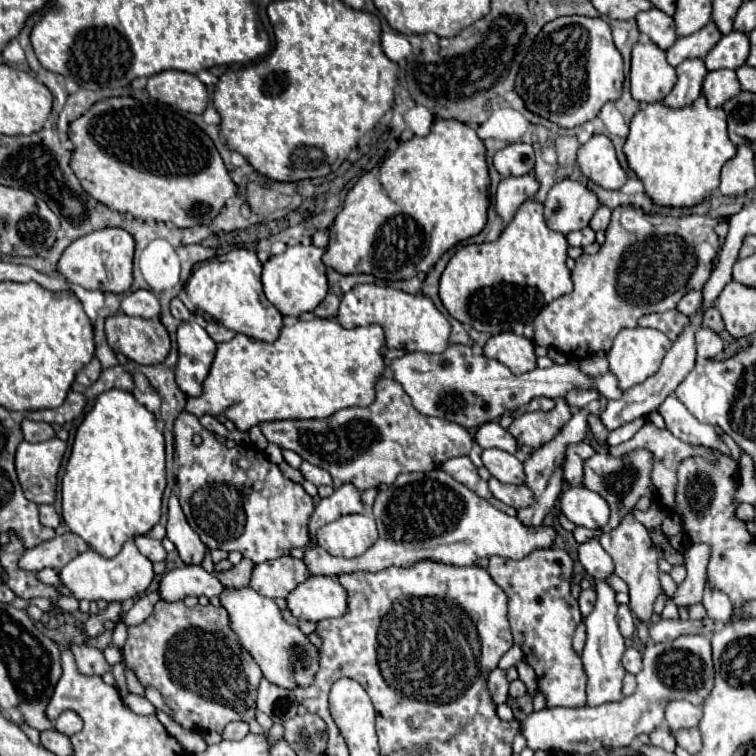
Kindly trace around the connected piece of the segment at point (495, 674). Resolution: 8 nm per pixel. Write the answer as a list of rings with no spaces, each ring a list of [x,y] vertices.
[[[496,668],[490,672],[488,676],[488,692],[494,700],[494,704],[504,704],[508,700],[508,680],[506,680],[506,672]]]

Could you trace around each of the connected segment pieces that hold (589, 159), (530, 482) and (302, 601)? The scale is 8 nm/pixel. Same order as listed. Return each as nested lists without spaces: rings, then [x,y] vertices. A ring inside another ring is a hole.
[[[604,134],[592,136],[592,140],[580,146],[578,164],[582,172],[602,188],[618,190],[626,184],[628,176],[616,158],[614,144]]]
[[[576,412],[562,428],[560,432],[550,440],[544,442],[542,446],[538,446],[530,458],[524,462],[524,474],[526,474],[526,486],[534,492],[534,504],[530,504],[524,510],[518,510],[518,518],[524,524],[542,524],[544,516],[554,508],[556,500],[562,494],[562,486],[564,486],[564,460],[566,460],[566,450],[570,444],[580,444],[586,438],[588,432],[588,424],[586,424],[586,412]]]
[[[310,576],[306,582],[298,584],[286,600],[288,610],[296,618],[310,622],[340,618],[348,612],[348,592],[344,592],[344,586],[336,578]]]

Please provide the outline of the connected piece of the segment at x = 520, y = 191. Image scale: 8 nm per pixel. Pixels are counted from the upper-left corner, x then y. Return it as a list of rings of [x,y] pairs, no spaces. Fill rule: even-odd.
[[[530,172],[528,176],[502,178],[496,192],[496,212],[498,216],[502,216],[504,224],[508,224],[514,218],[520,204],[532,198],[538,192],[538,188],[540,188],[540,182],[536,180],[534,172]]]

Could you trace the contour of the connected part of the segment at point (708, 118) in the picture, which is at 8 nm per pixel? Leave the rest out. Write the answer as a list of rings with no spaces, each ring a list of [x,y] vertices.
[[[700,96],[684,108],[670,108],[664,102],[642,104],[630,122],[624,154],[656,204],[688,208],[706,200],[720,184],[720,170],[736,156],[736,146],[728,140],[724,110],[708,108],[708,102]]]

